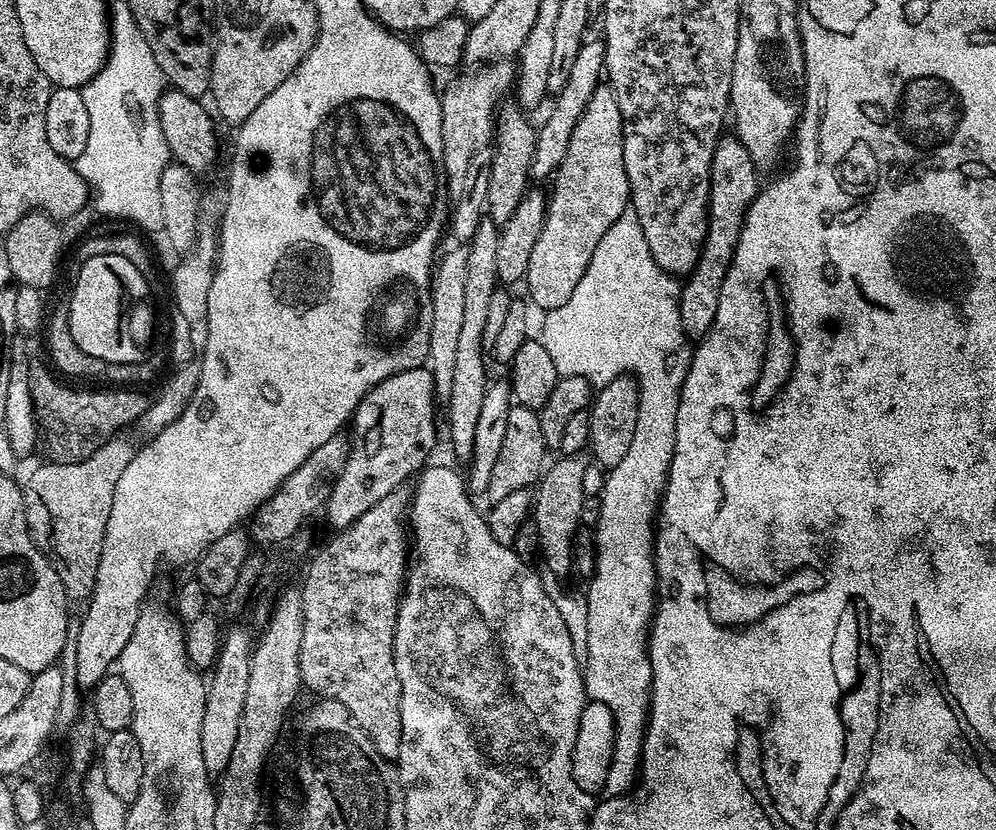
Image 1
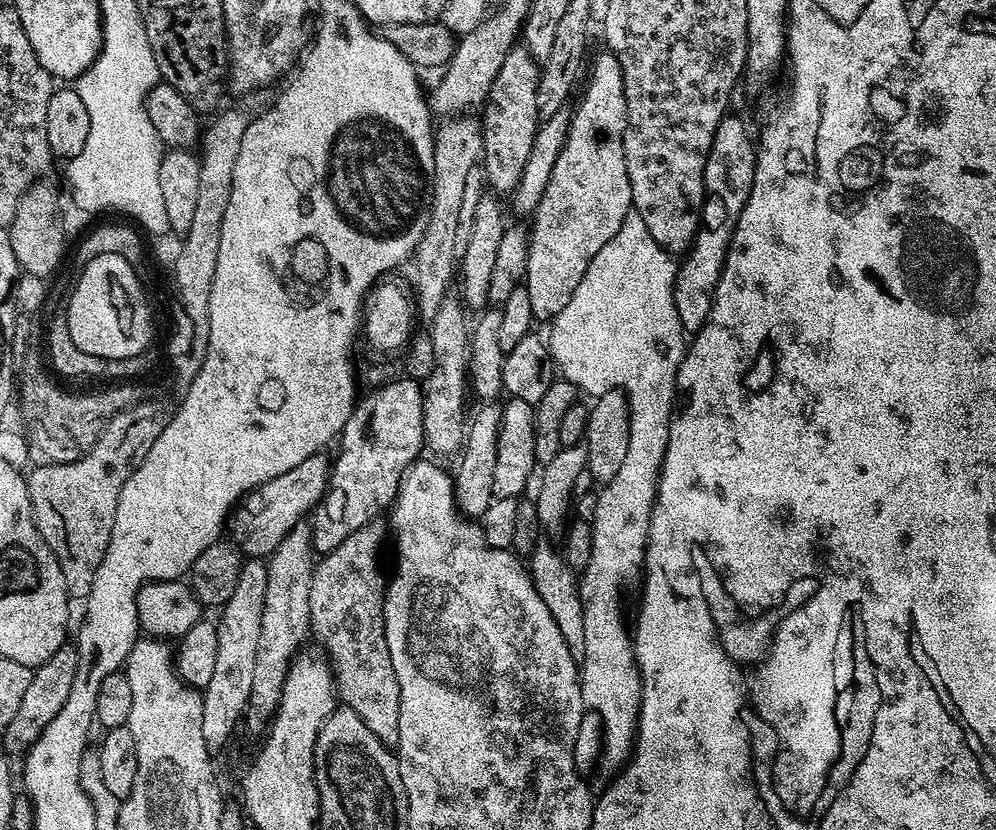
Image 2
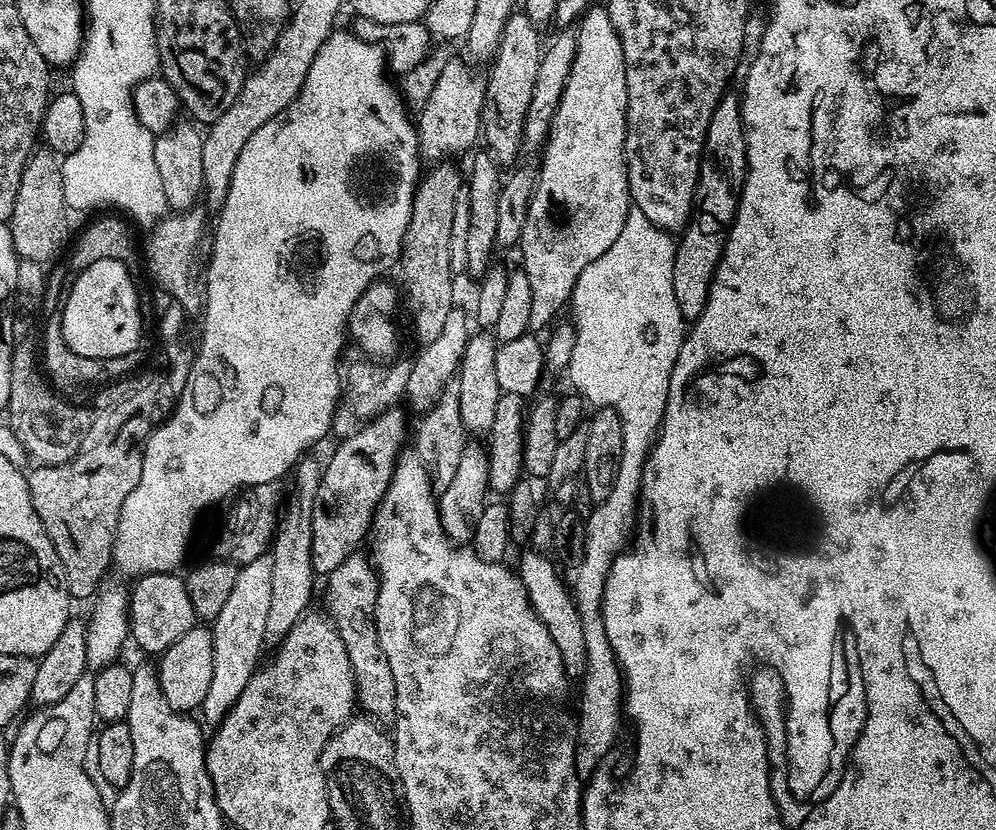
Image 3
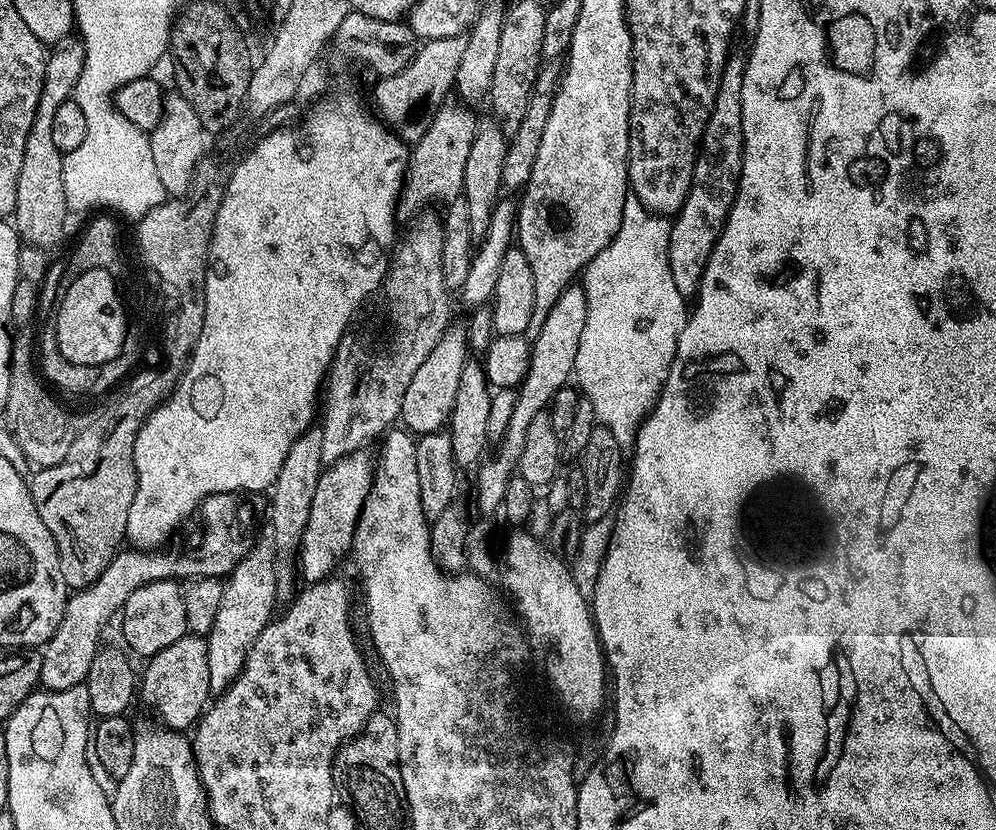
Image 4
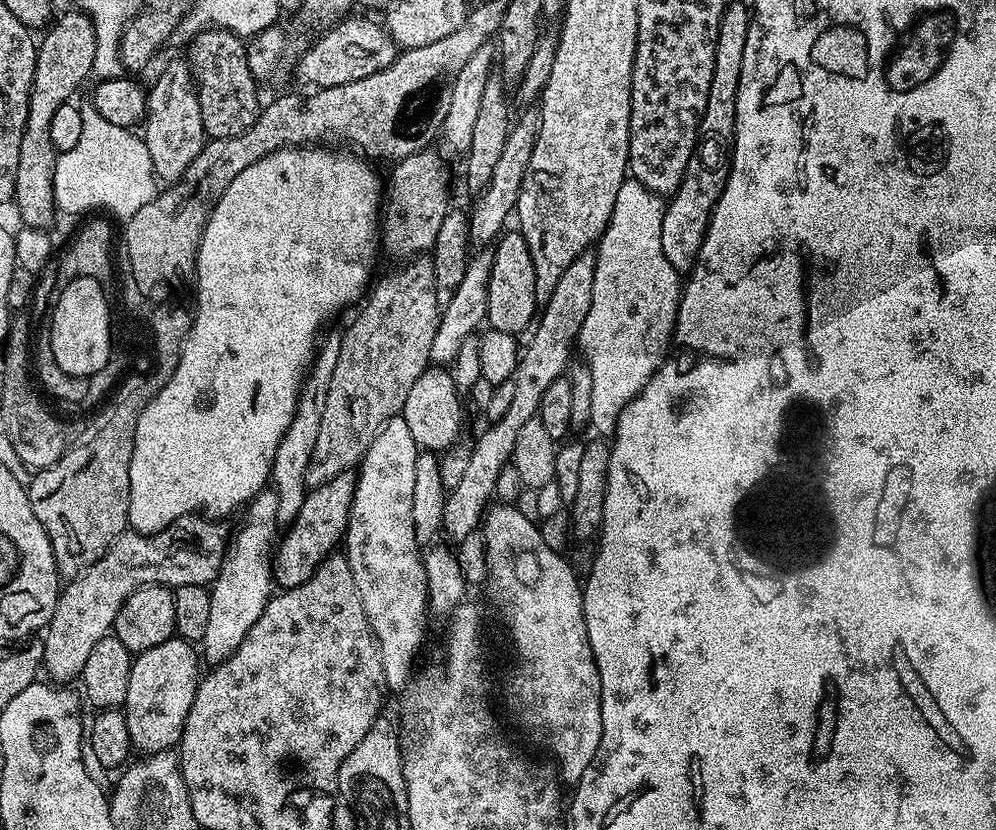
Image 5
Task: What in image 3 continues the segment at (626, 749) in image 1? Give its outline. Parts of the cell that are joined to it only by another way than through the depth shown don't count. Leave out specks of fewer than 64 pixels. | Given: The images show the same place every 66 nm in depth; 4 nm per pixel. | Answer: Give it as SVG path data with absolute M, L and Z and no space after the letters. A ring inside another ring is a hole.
M635 206L629 207L626 222L622 222L622 234L618 234L614 246L610 246L610 250L606 250L602 258L594 258L594 262L590 262L590 266L582 270L570 301L570 313L572 312L571 319L574 321L576 337L574 350L570 354L570 362L566 369L568 380L576 387L573 389L583 396L593 409L613 408L622 424L622 462L618 466L614 486L610 486L609 496L595 505L593 513L586 520L584 556L580 564L574 568L576 577L572 582L570 580L572 598L576 609L580 611L588 659L584 663L582 673L584 689L580 692L580 712L578 711L576 773L581 778L591 776L597 764L604 759L604 755L613 751L612 743L620 732L624 677L620 671L620 663L616 660L614 650L606 638L600 607L610 566L614 558L625 551L630 540L630 533L638 519L640 479L644 476L644 463L648 461L648 453L652 451L653 443L660 431L660 420L664 416L670 390L670 374L674 370L674 362L678 362L678 354L682 350L682 342L686 335L686 321L684 315L678 310L678 301L674 298L672 285L676 245L677 241L669 233L654 226L654 222L650 222L650 218L642 214L642 210L638 210Z

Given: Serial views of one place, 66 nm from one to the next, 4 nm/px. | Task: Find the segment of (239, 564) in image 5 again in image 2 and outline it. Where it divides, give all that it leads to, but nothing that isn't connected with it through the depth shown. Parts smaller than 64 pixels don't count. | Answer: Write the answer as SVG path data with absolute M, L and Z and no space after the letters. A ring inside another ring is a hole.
M260 558L245 559L240 567L238 586L234 586L234 594L222 606L224 612L218 619L218 655L214 666L214 674L210 682L202 690L202 738L206 738L209 753L217 754L228 744L228 739L236 732L236 723L248 711L250 685L254 683L254 661L258 650L258 634L262 631L262 602L266 602L266 570L267 563Z

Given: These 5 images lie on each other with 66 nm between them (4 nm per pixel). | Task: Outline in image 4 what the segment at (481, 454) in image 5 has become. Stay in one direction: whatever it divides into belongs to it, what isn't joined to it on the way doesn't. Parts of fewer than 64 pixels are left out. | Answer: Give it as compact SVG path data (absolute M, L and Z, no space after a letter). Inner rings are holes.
M573 282L566 290L562 290L558 302L554 302L550 314L546 314L546 322L542 322L538 338L531 341L530 366L526 370L524 381L515 389L516 401L510 423L506 426L506 434L491 449L492 457L490 452L487 458L481 459L475 469L476 508L480 514L492 511L495 513L501 507L507 482L517 471L519 455L525 446L530 422L547 409L558 389L565 387L573 379L578 358L578 342L582 338L582 326L586 326L586 294L579 283Z

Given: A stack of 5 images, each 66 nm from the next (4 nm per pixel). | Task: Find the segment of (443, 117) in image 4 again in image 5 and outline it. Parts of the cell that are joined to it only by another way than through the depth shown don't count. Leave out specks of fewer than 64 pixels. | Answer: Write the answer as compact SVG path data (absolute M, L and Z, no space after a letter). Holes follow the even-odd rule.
M433 150L410 154L410 158L397 160L391 165L392 173L386 176L386 195L382 200L382 248L386 253L407 262L421 254L431 253L442 226L442 218L450 211L448 204L448 168Z

